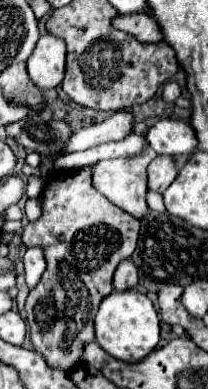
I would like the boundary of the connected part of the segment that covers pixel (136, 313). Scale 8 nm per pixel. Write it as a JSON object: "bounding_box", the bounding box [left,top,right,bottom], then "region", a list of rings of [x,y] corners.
{"bounding_box":[94,291,160,363],"region":[[[114,291],[106,295],[94,317],[94,327],[96,327],[96,341],[100,343],[100,347],[112,357],[126,363],[136,363],[144,359],[154,351],[154,347],[160,341],[158,311],[146,295],[136,291],[120,291],[120,293]]]}

